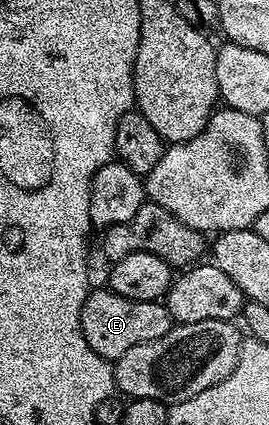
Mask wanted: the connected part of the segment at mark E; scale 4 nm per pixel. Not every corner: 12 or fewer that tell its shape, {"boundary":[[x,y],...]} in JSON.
{"boundary":[[94,288],[83,335],[109,363],[174,324],[161,301]]}

